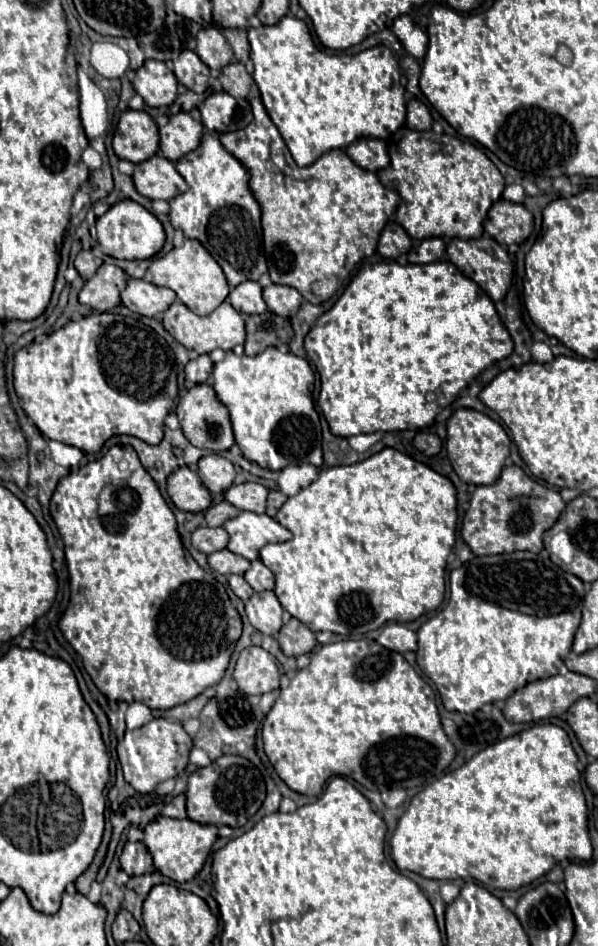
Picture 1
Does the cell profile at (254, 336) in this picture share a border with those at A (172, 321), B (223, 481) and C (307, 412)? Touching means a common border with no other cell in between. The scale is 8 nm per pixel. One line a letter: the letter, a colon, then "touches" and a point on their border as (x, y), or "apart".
A: touches (246, 330)
B: apart
C: touches (263, 351)

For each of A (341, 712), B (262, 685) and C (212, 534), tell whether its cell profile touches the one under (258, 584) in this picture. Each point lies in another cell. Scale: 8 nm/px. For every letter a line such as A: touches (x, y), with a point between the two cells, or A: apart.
A: apart
B: apart
C: apart

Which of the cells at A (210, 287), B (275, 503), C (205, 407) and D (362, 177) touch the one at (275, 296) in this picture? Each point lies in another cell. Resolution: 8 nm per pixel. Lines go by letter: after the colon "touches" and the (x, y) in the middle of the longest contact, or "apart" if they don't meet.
A: apart
B: apart
C: apart
D: touches (292, 287)

